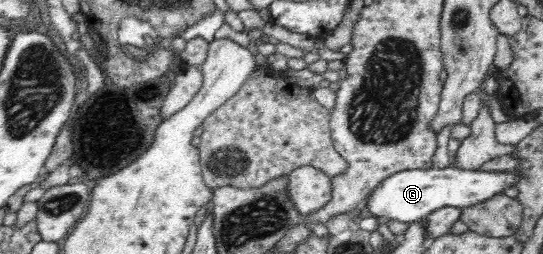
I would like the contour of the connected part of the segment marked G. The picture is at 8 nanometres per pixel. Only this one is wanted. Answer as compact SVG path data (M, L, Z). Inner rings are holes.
M446 167L416 168L390 175L371 191L367 198L368 210L376 217L387 217L412 224L422 221L432 211L441 207L472 207L492 199L506 189L514 187L520 181L516 171L494 172L483 170L466 170L464 168Z

